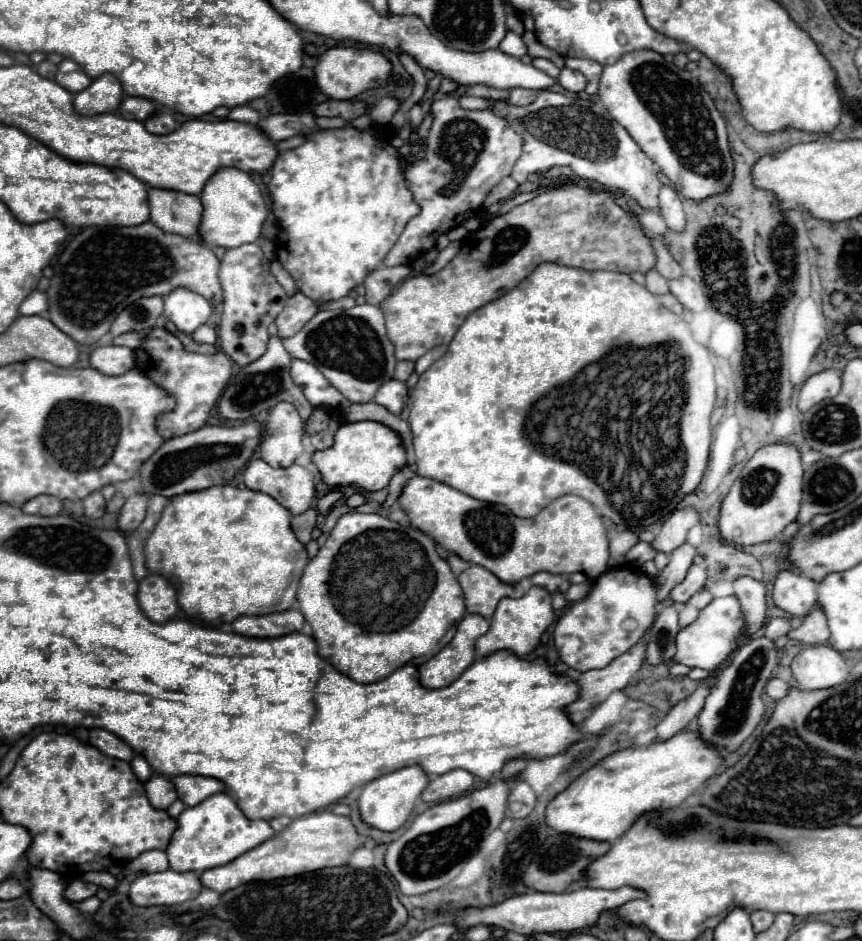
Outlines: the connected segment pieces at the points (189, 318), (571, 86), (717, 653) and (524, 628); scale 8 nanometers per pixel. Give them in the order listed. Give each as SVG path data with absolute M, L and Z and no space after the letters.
M179 286L165 296L165 316L183 334L191 334L209 320L211 304L203 296Z
M561 68L561 74L559 74L557 82L569 92L581 92L585 88L585 84L587 84L587 80L585 80L585 76L581 72L569 70L569 68Z
M725 596L725 598L713 598L697 616L697 620L687 626L681 628L677 638L675 638L675 646L677 646L677 654L673 658L673 662L677 664L685 664L689 668L703 668L703 670L715 670L725 658L731 656L731 652L735 650L735 636L741 632L743 628L743 618L741 618L741 608L739 608L739 600L735 596Z
M531 586L531 590L523 598L517 598L517 600L503 598L497 604L497 610L491 620L491 628L485 636L477 640L475 650L479 656L489 656L497 650L511 650L515 656L525 658L537 648L543 632L553 624L553 620L555 620L555 614L551 608L551 594L545 588Z

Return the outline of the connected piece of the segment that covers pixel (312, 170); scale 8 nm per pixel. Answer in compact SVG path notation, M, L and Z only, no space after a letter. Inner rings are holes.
M373 124L369 130L357 130L353 126L315 130L307 134L301 146L281 152L271 168L269 192L273 214L279 220L275 240L277 258L295 280L297 290L315 302L335 302L349 296L383 264L407 222L419 214L419 204L401 168L401 154L391 144L393 132L389 124Z

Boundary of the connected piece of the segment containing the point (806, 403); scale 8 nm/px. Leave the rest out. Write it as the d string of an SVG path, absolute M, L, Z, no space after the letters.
M823 370L819 374L813 374L799 392L799 410L807 412L807 408L819 404L819 400L837 396L841 390L841 374L837 370Z

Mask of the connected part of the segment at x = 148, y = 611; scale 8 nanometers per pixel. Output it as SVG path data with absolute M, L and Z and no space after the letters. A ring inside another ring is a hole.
M149 574L139 582L137 600L139 608L151 622L167 622L179 610L175 588L167 578L157 574Z

